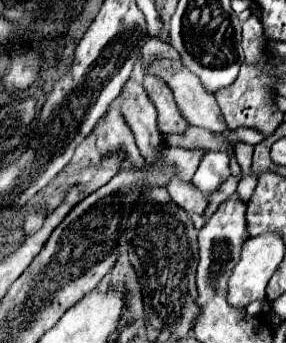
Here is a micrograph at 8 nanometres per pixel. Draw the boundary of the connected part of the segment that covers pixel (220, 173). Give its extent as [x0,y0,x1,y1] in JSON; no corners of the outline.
[192,151,230,197]

